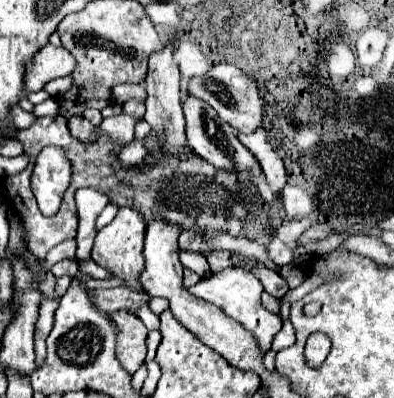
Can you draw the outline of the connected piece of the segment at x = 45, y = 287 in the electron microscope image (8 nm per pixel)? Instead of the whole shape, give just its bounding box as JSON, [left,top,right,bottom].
[41,271,59,299]

